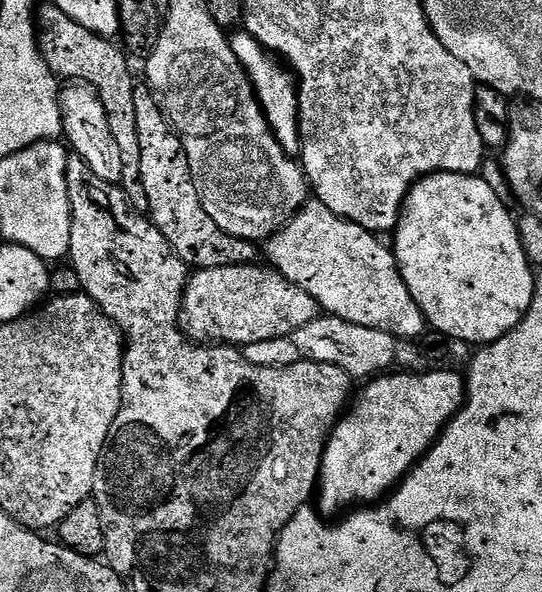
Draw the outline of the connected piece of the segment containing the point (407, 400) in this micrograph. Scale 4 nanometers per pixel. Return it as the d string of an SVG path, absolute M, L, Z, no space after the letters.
M430 368L425 374L390 372L363 385L362 395L339 417L326 442L316 487L316 506L323 515L341 515L342 506L385 499L426 456L466 401L465 377L444 369L448 368Z

